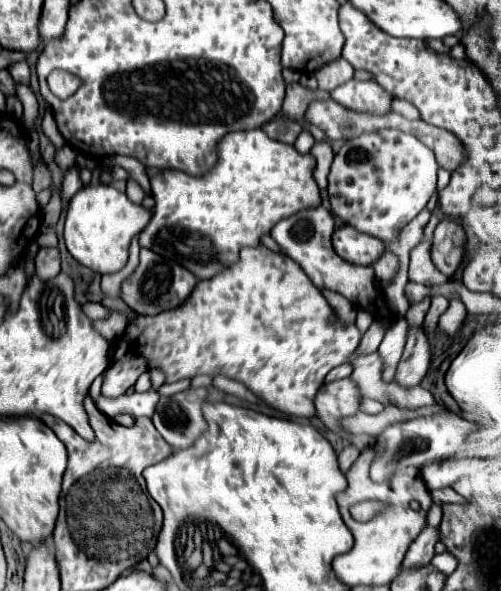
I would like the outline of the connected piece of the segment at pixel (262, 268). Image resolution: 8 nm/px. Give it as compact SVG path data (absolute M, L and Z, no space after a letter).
M259 245L259 247L243 249L239 263L231 265L231 267L225 269L223 273L217 273L217 275L211 277L211 279L199 281L199 283L195 285L191 297L187 297L187 301L185 301L183 305L179 305L179 307L175 307L175 309L169 309L167 313L159 313L159 315L155 315L155 317L151 317L151 315L137 315L133 321L129 321L123 337L113 345L111 367L109 367L107 373L103 375L103 397L115 399L115 397L125 395L125 391L137 383L139 375L143 375L143 373L147 373L147 371L151 371L151 369L163 371L165 377L167 377L167 383L175 383L175 381L179 381L179 379L191 379L191 377L195 377L195 375L223 375L223 377L231 377L231 379L235 379L235 381L245 383L245 385L247 385L253 393L257 393L263 401L267 401L269 405L277 407L279 411L283 411L283 413L287 413L287 415L313 417L313 415L315 415L313 399L315 399L319 387L323 385L325 375L327 375L335 365L351 363L351 365L353 365L353 381L359 385L363 397L375 399L375 401L379 401L379 403L383 403L383 405L395 405L395 407L401 407L401 409L421 409L421 407L427 407L427 405L433 405L433 403L435 403L433 395L431 395L427 389L423 389L421 385L417 385L415 391L409 391L409 389L403 389L403 387L399 387L399 385L395 385L395 383L385 383L385 381L381 379L381 365L383 365L383 361L381 361L379 353L371 353L371 355L367 355L367 357L353 357L359 341L361 341L361 333L357 331L357 327L355 327L355 325L351 325L351 327L339 327L339 325L337 325L337 319L335 319L335 315L333 315L333 309L331 309L329 303L325 301L323 293L311 283L311 279L303 273L303 269L301 269L291 257L281 255L281 253L273 253L271 249Z

